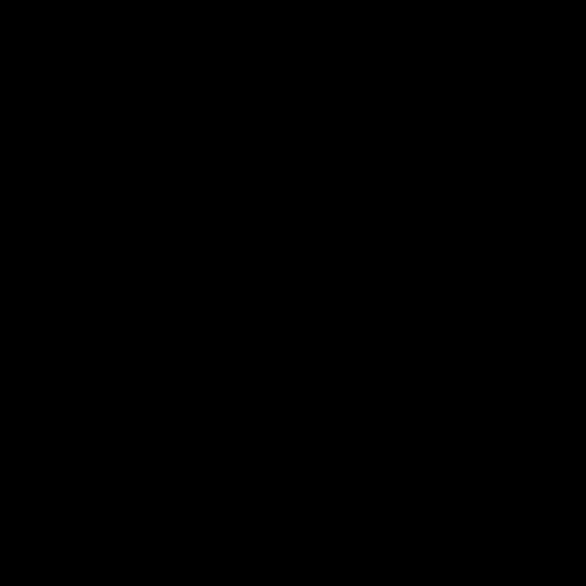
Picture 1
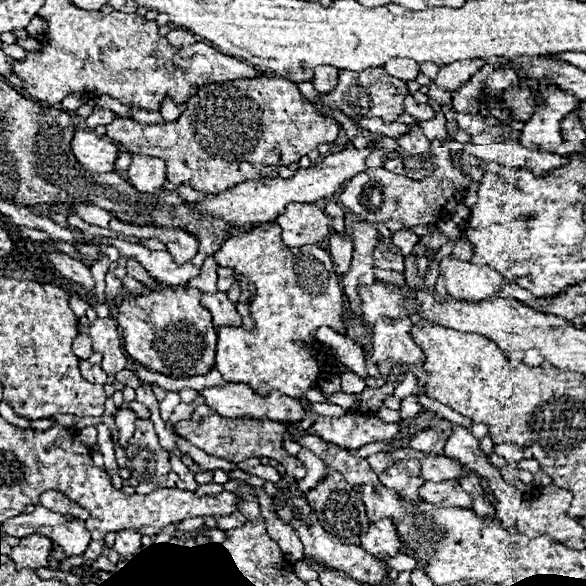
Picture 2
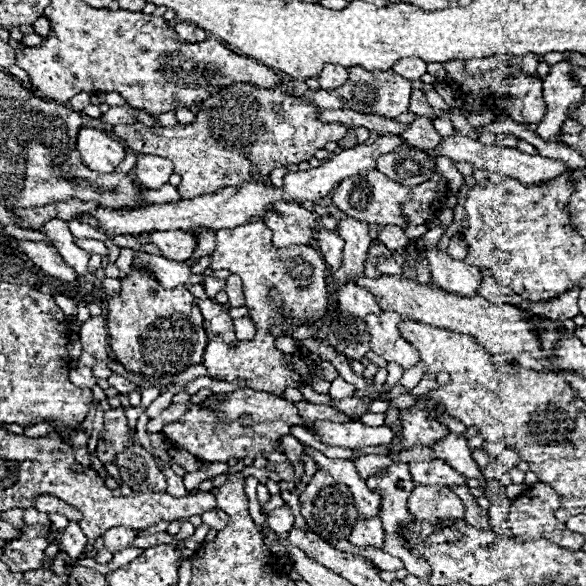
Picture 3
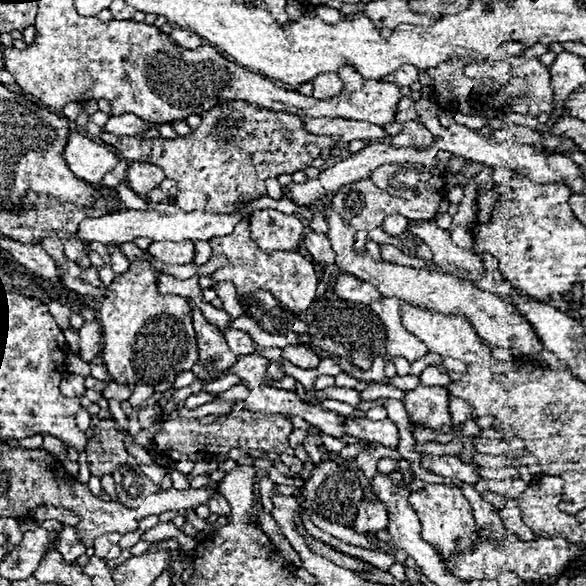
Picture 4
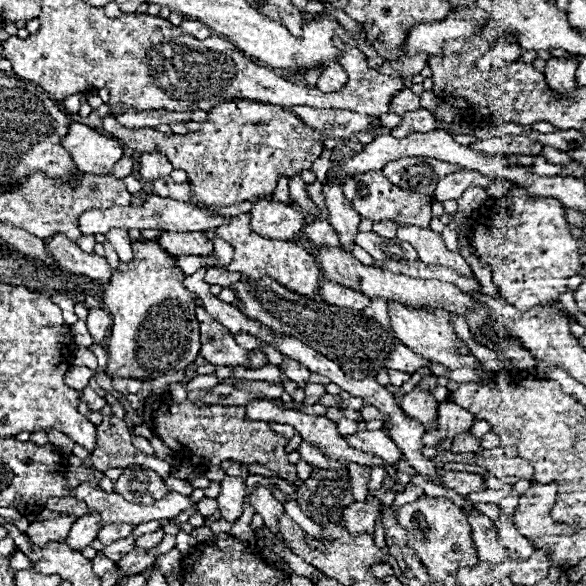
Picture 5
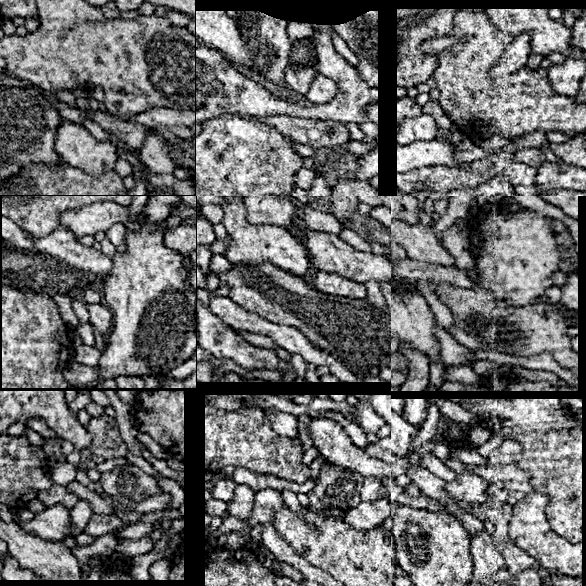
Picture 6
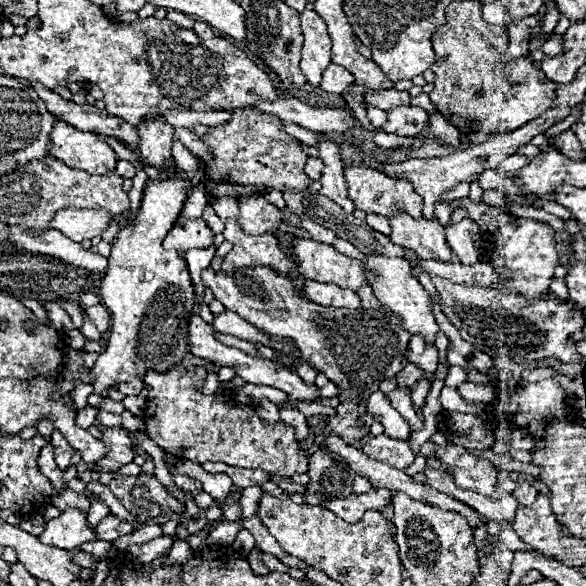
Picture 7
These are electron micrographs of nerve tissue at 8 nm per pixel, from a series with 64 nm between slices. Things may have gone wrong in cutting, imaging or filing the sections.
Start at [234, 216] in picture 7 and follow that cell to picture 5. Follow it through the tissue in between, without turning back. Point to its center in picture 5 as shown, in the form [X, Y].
[256, 258]

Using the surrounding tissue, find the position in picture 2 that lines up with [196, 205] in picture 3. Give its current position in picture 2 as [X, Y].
[206, 203]

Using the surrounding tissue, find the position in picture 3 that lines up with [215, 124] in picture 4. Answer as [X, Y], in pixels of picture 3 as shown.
[221, 116]

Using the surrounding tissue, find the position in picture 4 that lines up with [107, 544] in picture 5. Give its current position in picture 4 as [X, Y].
[101, 552]

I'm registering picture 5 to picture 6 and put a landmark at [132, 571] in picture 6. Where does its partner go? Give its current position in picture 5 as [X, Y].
[144, 577]

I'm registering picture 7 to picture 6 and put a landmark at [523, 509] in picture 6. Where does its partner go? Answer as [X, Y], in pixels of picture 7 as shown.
[528, 501]

